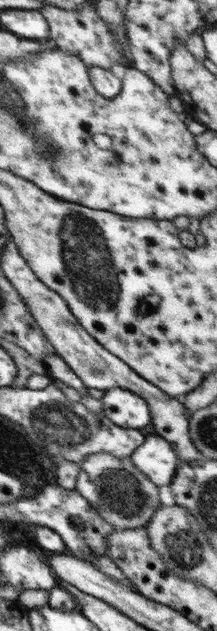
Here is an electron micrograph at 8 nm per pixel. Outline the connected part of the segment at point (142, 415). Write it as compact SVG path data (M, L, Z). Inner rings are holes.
M113 387L104 391L102 412L114 425L130 429L142 429L151 421L147 403L135 393Z

